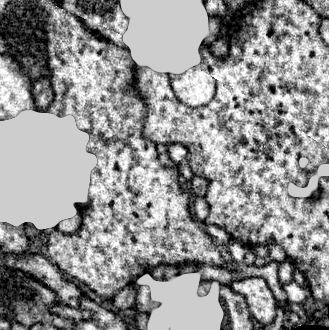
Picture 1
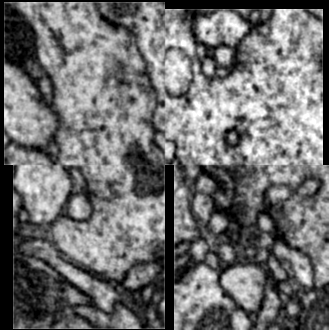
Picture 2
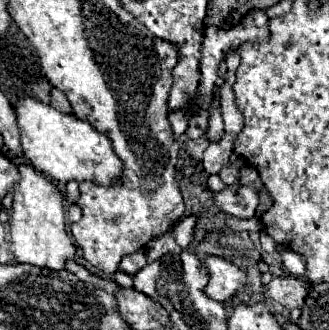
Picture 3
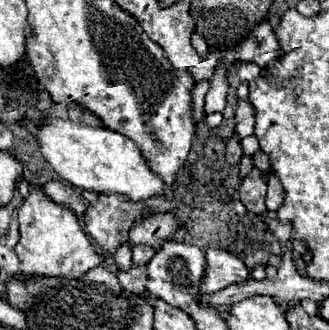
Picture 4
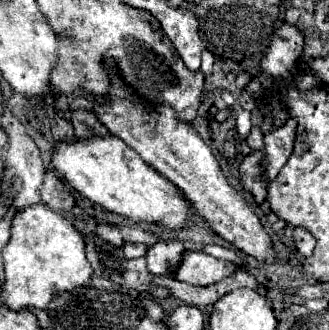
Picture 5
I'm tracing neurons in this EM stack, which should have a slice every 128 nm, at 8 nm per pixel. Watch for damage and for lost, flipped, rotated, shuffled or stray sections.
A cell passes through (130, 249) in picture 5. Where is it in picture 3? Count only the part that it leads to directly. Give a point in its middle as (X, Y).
(134, 263)

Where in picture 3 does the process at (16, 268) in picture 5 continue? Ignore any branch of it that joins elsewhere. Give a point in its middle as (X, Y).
(39, 237)

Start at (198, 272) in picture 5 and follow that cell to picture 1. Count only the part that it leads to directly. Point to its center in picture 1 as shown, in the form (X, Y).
(262, 304)

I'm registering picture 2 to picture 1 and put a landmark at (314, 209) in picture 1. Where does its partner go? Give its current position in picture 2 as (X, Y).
(312, 201)

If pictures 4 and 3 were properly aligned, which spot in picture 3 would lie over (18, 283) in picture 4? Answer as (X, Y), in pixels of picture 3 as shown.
(10, 284)

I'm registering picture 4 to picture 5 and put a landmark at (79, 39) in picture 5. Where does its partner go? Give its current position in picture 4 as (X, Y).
(71, 40)

